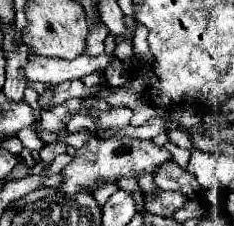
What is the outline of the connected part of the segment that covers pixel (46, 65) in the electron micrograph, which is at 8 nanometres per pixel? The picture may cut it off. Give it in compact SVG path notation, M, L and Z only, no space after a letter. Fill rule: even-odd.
M102 53L100 57L76 57L74 61L58 61L44 57L30 57L24 67L24 77L28 81L44 81L44 83L64 83L70 79L82 79L84 75L104 71L104 67L114 59L114 55Z

